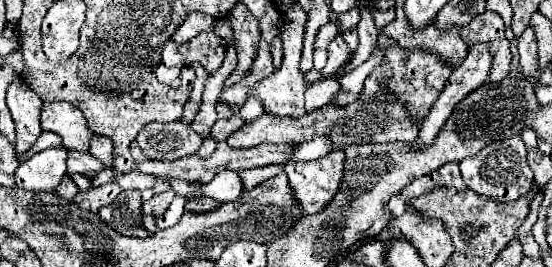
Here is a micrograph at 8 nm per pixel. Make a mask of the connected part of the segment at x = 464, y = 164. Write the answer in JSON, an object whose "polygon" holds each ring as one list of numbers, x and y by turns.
{"polygon":[[513,137,513,139,487,145,477,155,463,159,459,165,461,165,463,181,469,189,481,195,487,195,487,197,501,199,501,201,513,201,525,195,533,185,533,171,527,165,527,147,521,137]]}

